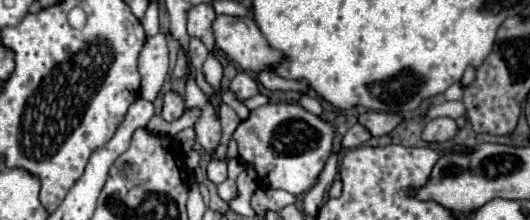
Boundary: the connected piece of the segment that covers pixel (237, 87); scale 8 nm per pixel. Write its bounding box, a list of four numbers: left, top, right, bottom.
[228,72,258,100]

